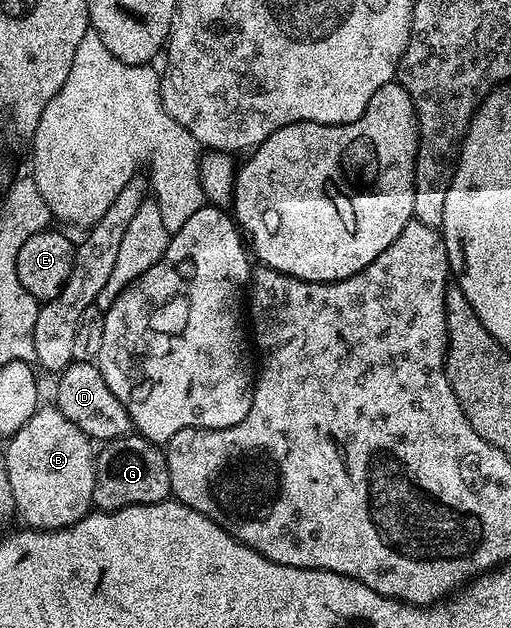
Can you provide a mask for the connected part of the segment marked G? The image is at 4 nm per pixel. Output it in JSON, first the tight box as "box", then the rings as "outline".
{"box":[93,433,172,511],"outline":[[[139,433],[109,439],[96,457],[93,504],[101,511],[117,511],[143,503],[162,503],[172,495],[167,454]]]}

